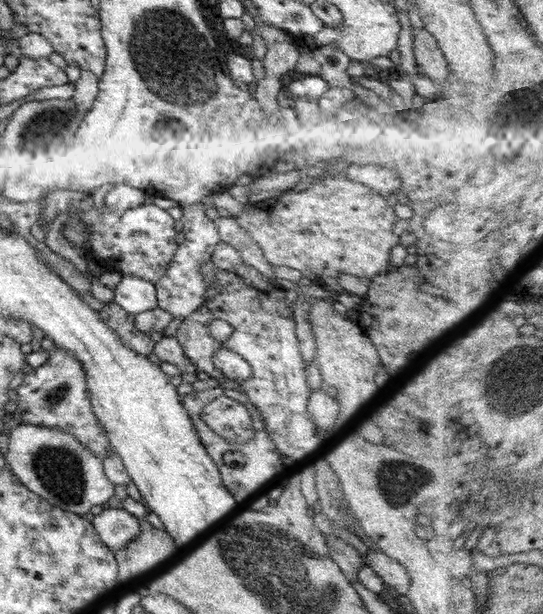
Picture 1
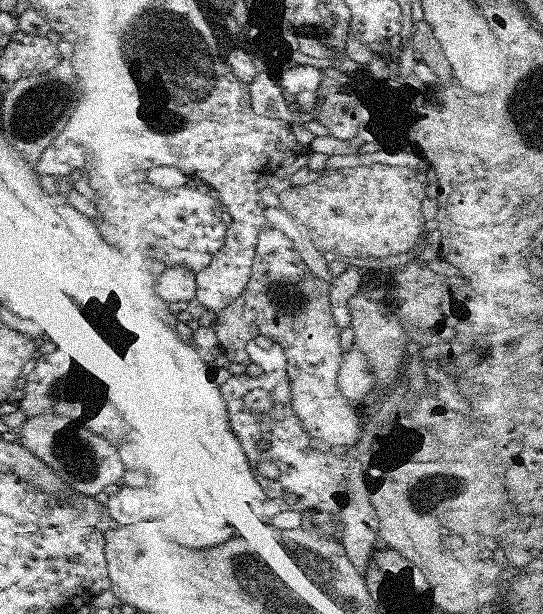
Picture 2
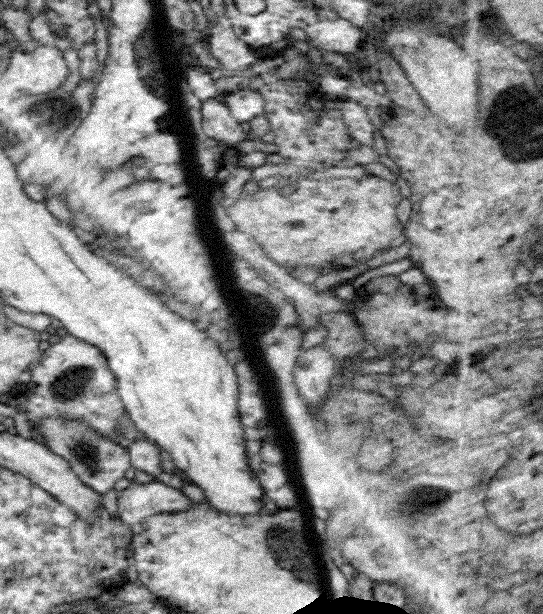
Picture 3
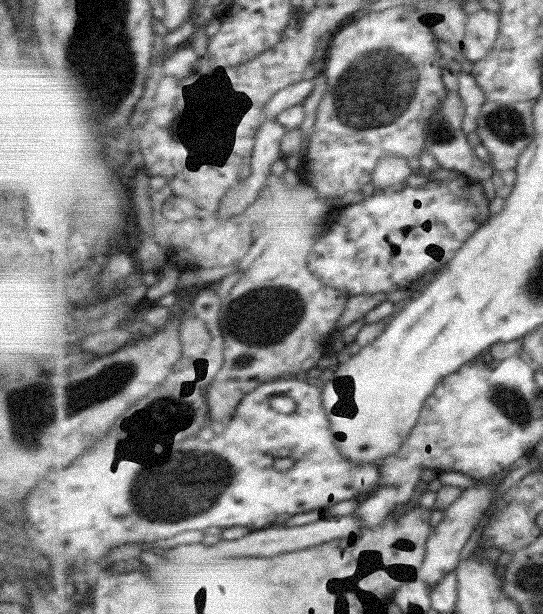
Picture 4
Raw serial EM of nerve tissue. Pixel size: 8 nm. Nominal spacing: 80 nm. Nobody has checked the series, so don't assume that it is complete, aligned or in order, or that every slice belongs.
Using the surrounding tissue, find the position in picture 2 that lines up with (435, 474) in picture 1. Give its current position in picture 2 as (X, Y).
(467, 483)

